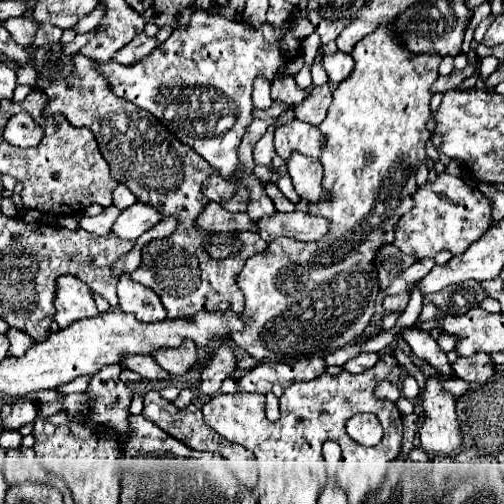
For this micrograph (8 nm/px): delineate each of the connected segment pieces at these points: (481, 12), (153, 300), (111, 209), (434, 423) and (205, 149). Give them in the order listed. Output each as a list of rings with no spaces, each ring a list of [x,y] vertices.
[[[485,2],[480,6],[476,7],[473,12],[473,16],[465,31],[464,40],[461,46],[461,54],[466,55],[470,51],[470,43],[474,37],[474,30],[481,21],[487,18],[491,13],[491,6],[489,2]]]
[[[129,274],[121,276],[117,284],[117,294],[119,294],[121,310],[133,314],[141,322],[161,322],[167,318],[167,312],[159,296],[151,288],[133,282]]]
[[[107,206],[107,208],[103,208],[103,212],[99,216],[93,216],[93,218],[87,218],[85,216],[85,218],[81,218],[79,224],[89,234],[95,234],[95,236],[109,234],[111,224],[117,220],[117,216],[119,216],[119,210],[115,206]]]
[[[435,378],[427,380],[423,396],[425,422],[421,426],[421,448],[427,454],[451,456],[461,450],[463,434],[457,420],[455,398],[441,388],[441,382]]]
[[[295,10],[291,20],[287,20],[281,28],[271,28],[269,24],[263,24],[261,28],[251,28],[243,20],[223,20],[223,16],[209,16],[207,12],[195,12],[191,18],[191,24],[187,28],[179,28],[179,32],[173,32],[171,38],[157,46],[151,56],[143,58],[139,64],[123,66],[117,64],[115,60],[109,62],[99,62],[103,68],[103,74],[107,80],[111,80],[111,88],[135,106],[151,112],[155,118],[159,118],[175,136],[183,142],[195,148],[197,154],[201,154],[213,168],[219,170],[219,174],[231,182],[241,182],[249,192],[251,192],[251,204],[247,208],[247,214],[251,220],[261,220],[265,216],[277,214],[275,206],[271,204],[271,198],[265,194],[265,188],[255,176],[249,176],[245,180],[235,176],[235,168],[239,166],[237,158],[237,148],[241,144],[241,138],[251,124],[251,92],[253,92],[253,80],[255,74],[261,70],[269,80],[273,80],[275,72],[285,68],[285,64],[299,56],[301,52],[301,42],[313,32],[315,28],[309,24],[307,18],[301,18],[299,12]]]

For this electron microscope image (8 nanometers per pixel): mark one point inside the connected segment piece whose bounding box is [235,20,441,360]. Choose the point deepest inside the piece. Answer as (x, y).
(302, 299)

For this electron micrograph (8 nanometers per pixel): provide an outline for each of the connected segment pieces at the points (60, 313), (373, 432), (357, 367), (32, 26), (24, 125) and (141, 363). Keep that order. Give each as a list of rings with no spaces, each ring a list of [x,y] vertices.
[[[73,276],[59,278],[59,294],[55,298],[55,306],[55,322],[59,324],[59,328],[67,328],[67,324],[75,320],[99,314],[91,288],[85,282],[75,280]]]
[[[355,414],[353,418],[347,420],[347,434],[363,444],[363,446],[377,446],[383,436],[381,422],[375,414]]]
[[[373,352],[359,354],[359,356],[351,358],[347,364],[343,364],[343,370],[345,372],[351,372],[351,374],[359,374],[359,372],[363,372],[367,368],[373,368],[377,364],[377,360],[379,360],[379,356],[373,354]]]
[[[19,16],[19,18],[5,20],[3,26],[11,32],[11,36],[15,36],[15,42],[23,44],[23,46],[31,46],[33,40],[35,40],[35,34],[39,30],[39,24],[33,22],[29,16]]]
[[[17,114],[11,120],[11,126],[5,128],[5,138],[11,144],[21,148],[35,147],[35,144],[39,144],[39,138],[43,138],[43,130],[37,128],[29,114]]]
[[[129,356],[123,368],[133,370],[141,378],[147,378],[147,380],[169,380],[171,378],[167,372],[163,372],[163,368],[159,368],[159,364],[151,356]]]

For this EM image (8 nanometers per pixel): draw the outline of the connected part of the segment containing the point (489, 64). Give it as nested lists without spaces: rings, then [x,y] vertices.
[[[487,56],[487,58],[483,58],[481,60],[481,68],[479,68],[479,80],[481,82],[487,82],[487,78],[495,72],[495,68],[499,66],[499,60],[495,58],[495,56]]]

